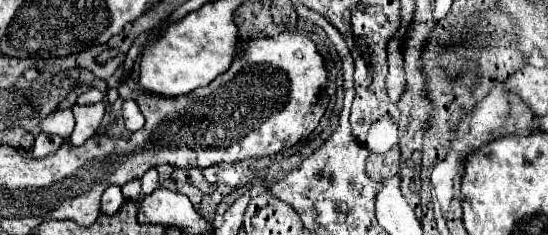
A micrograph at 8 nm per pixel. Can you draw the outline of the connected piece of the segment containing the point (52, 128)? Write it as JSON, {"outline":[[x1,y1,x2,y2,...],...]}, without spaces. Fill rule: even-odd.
{"outline":[[56,110,54,114,50,114,42,124,40,124,42,132,46,134,58,134,62,138,70,138,72,130,74,130,74,116,72,110]]}

